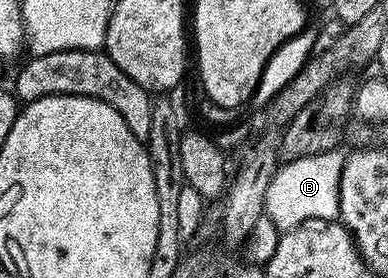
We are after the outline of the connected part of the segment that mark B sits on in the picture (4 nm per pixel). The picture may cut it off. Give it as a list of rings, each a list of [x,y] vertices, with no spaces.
[[[340,150],[319,153],[311,157],[299,157],[290,163],[281,163],[267,185],[265,215],[284,233],[308,219],[338,218],[339,177],[345,164],[345,155]]]

